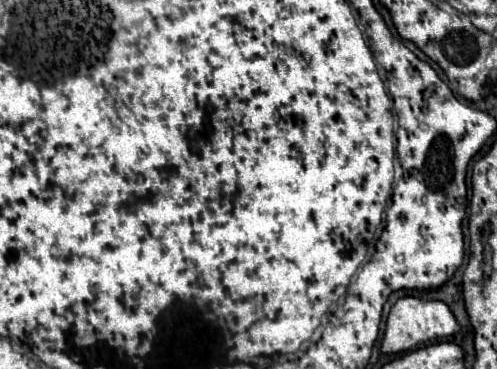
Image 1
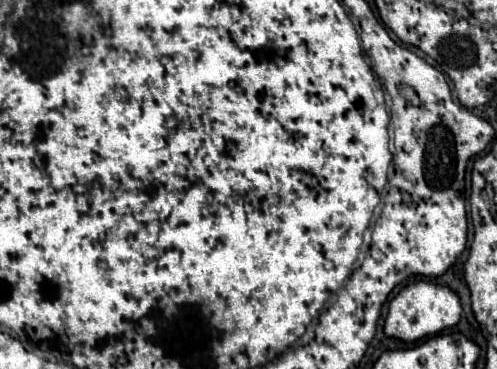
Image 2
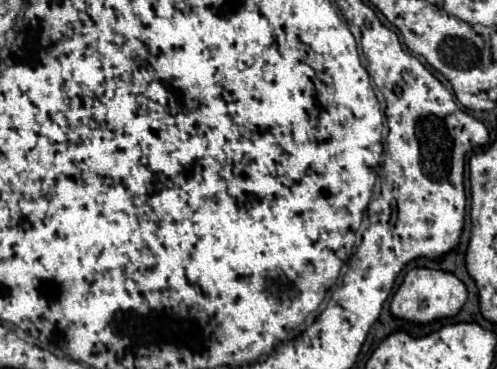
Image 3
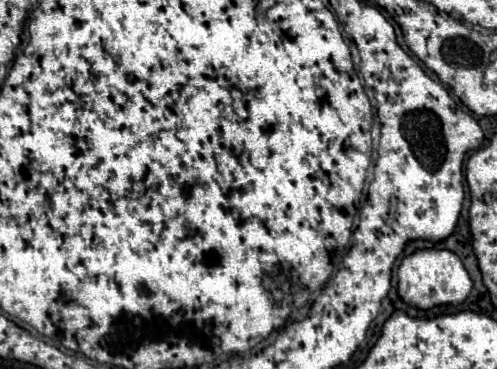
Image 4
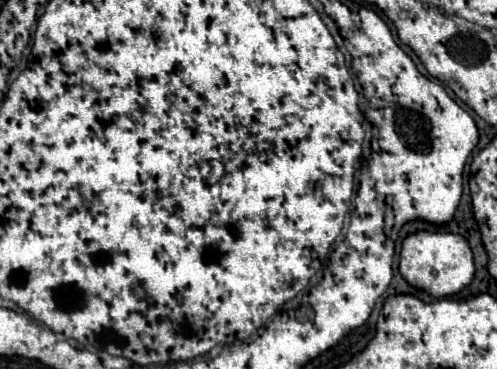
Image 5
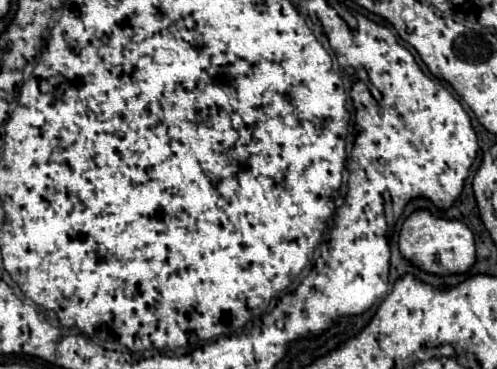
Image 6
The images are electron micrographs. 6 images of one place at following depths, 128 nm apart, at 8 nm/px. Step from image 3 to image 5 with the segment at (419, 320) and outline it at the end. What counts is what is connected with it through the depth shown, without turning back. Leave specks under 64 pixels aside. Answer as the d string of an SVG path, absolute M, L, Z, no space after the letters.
M430 232L412 234L402 244L400 274L410 286L434 298L454 296L462 288L466 288L474 278L474 260L470 246L462 236L456 234L430 234Z

